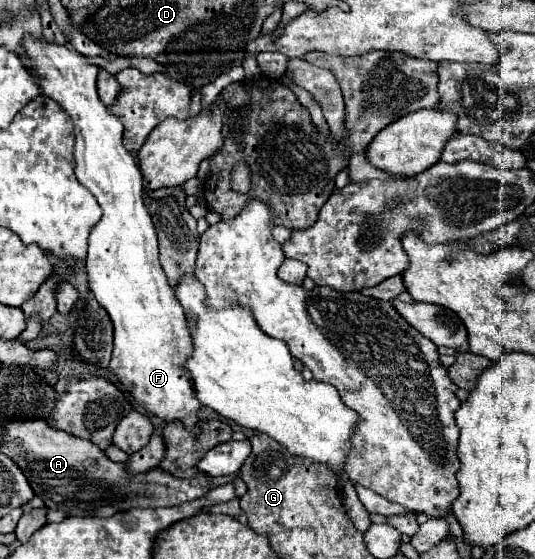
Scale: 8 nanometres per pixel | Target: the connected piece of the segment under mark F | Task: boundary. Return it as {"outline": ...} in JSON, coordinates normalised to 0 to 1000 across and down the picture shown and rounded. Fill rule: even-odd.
{"outline":[[[64,66],[45,70],[45,88],[64,113],[64,145],[75,152],[79,166],[120,191],[120,199],[135,209],[138,234],[142,234],[142,263],[138,263],[138,288],[142,288],[142,320],[179,352],[194,385],[183,403],[172,406],[164,424],[164,460],[161,460],[161,485],[168,517],[179,528],[183,542],[202,556],[213,578],[213,628],[206,646],[206,664],[217,678],[232,689],[232,696],[250,710],[250,717],[280,735],[284,742],[325,753],[340,750],[355,771],[370,771],[374,757],[374,728],[378,721],[366,710],[359,692],[355,667],[340,657],[355,639],[355,592],[348,581],[348,567],[340,546],[333,542],[325,517],[314,510],[310,492],[295,467],[295,428],[284,388],[269,367],[265,345],[265,313],[250,288],[250,281],[228,259],[228,220],[213,209],[202,191],[187,181],[179,166],[179,134],[183,120],[164,116],[161,102],[123,81],[93,81],[86,73],[71,73]]]}

